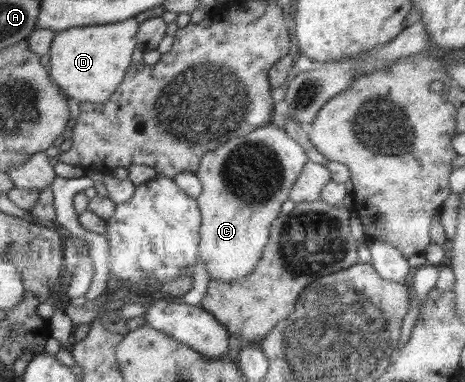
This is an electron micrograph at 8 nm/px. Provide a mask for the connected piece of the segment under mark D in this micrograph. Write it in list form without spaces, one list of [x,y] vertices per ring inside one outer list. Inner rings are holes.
[[[130,18],[116,23],[73,27],[57,32],[49,51],[49,78],[60,90],[65,91],[67,97],[81,103],[107,103],[132,65],[139,27],[136,19]]]

